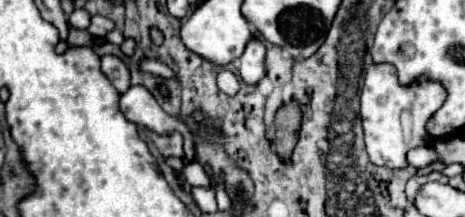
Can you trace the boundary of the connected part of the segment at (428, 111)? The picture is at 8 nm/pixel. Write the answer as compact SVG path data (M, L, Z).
M370 64L360 94L360 118L370 162L386 168L406 168L406 154L410 150L420 146L432 146L432 138L426 126L444 100L446 90L440 82L414 80L402 86L398 82L398 72L394 70L394 64Z

